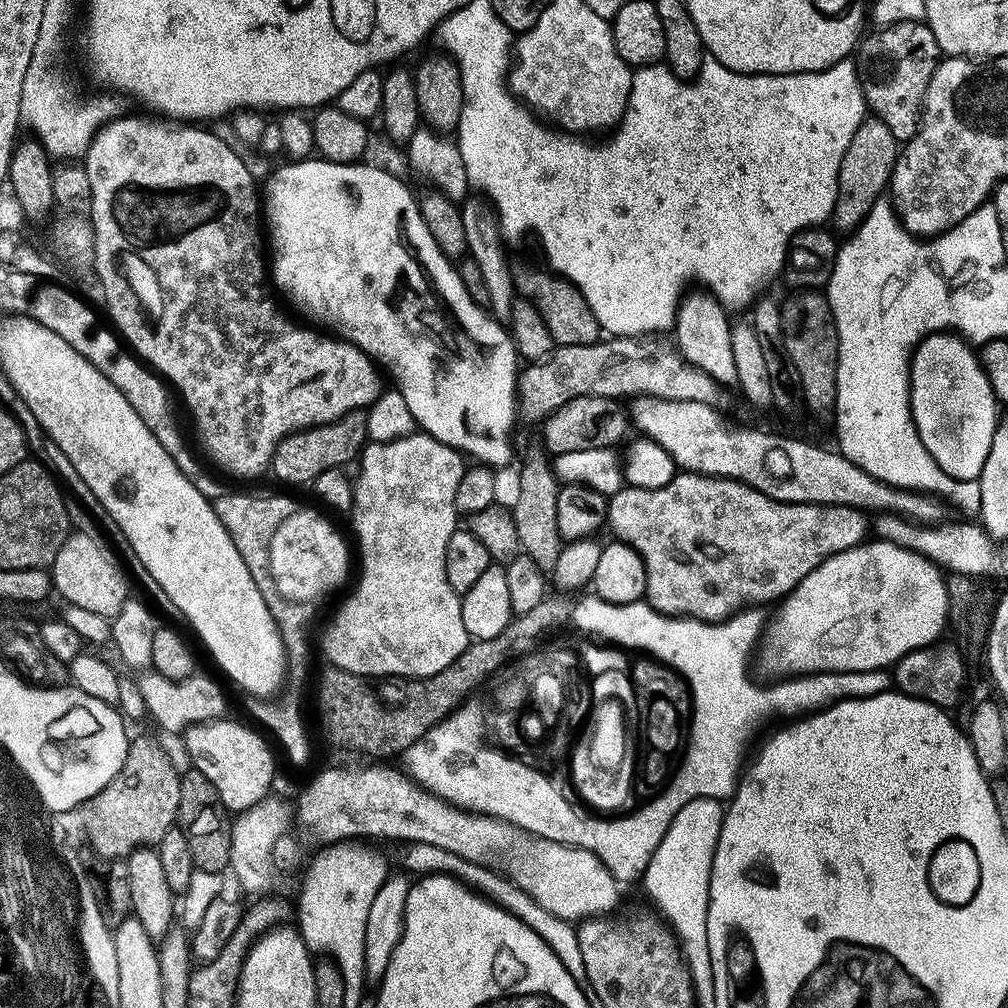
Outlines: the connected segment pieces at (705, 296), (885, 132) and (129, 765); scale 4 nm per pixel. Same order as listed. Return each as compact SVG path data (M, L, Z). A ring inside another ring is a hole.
M707 290L692 291L685 291L680 297L680 305L676 307L674 343L687 364L701 368L707 376L714 378L721 386L735 385L736 371L734 370L734 350L730 347L729 313L711 292Z
M865 118L858 130L854 130L854 138L850 138L850 146L846 146L846 154L842 158L836 179L836 204L832 207L830 224L837 233L855 232L870 209L883 197L880 195L883 192L885 195L892 179L892 168L896 164L897 155L898 142L894 134L890 134L886 122Z
M140 736L128 745L126 762L122 762L122 770L114 774L114 778L94 798L85 800L82 807L91 813L86 844L89 844L100 856L128 857L136 848L156 846L168 831L176 824L179 806L179 782L181 773L172 765L172 760L148 736Z

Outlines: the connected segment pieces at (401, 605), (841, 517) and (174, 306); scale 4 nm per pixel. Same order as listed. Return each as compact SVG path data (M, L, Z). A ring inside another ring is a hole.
M413 430L409 436L403 436L390 442L381 444L365 443L359 457L361 464L360 477L354 480L354 503L350 511L352 517L352 528L356 531L356 540L360 543L360 581L356 584L352 596L344 600L344 605L336 612L336 617L328 624L324 632L324 652L328 655L329 665L352 672L355 676L365 678L415 678L418 676L429 676L438 674L450 666L464 651L470 643L470 637L466 626L462 626L462 610L460 609L461 597L446 582L446 570L444 559L446 558L446 542L450 542L450 534L458 527L458 513L454 506L454 494L458 490L458 482L462 482L462 474L466 467L466 460L455 448L438 442L433 436L423 430Z
M681 471L669 484L661 488L621 487L620 491L613 494L608 500L606 524L609 529L612 527L611 535L615 539L621 540L623 544L628 544L642 558L646 566L647 603L664 616L709 622L727 620L729 616L735 616L737 612L749 606L765 606L764 604L770 603L771 600L773 602L783 600L788 593L794 591L798 582L802 582L802 578L806 578L806 574L810 574L810 570L822 566L826 558L834 554L842 554L842 550L850 550L854 546L865 543L869 535L867 532L870 532L869 517L859 508L841 504L794 504L787 500L772 500L766 494L759 492L751 483L685 471Z
M131 114L110 120L97 130L96 137L88 148L88 155L83 157L82 165L89 174L92 195L92 268L100 279L100 292L104 295L105 306L108 307L107 319L111 327L143 363L163 377L178 393L183 407L186 412L188 407L188 412L196 423L196 436L204 447L203 455L208 455L217 469L220 467L232 476L260 476L269 471L274 450L290 433L345 419L352 414L348 412L355 408L364 410L373 404L382 391L381 373L372 359L355 344L349 344L347 340L332 334L319 336L318 333L311 332L316 331L311 327L299 328L282 309L276 308L270 276L266 271L266 240L262 235L262 200L258 195L258 180L252 176L245 158L231 148L233 145L229 141L218 138L215 131L208 129L207 132L204 129L207 127L185 126L180 122L164 123L168 124L143 120L142 117Z

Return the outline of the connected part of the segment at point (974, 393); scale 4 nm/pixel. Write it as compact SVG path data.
M951 331L933 332L931 336L925 336L912 353L908 369L908 398L912 403L912 421L916 433L922 446L926 446L930 458L934 458L934 462L938 462L938 466L950 478L969 482L979 480L998 423L998 401L992 395L977 349Z

